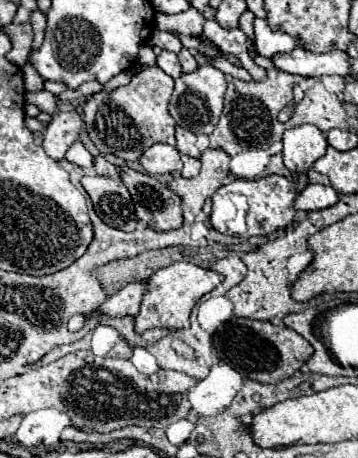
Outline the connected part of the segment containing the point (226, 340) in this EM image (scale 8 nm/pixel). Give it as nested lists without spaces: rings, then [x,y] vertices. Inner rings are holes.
[[[234,318],[232,322],[224,324],[212,336],[212,342],[220,360],[230,364],[242,376],[256,382],[264,382],[264,384],[276,384],[292,376],[314,352],[308,340],[304,340],[296,330],[280,326],[280,324],[276,326],[270,322],[248,320],[248,318]]]

